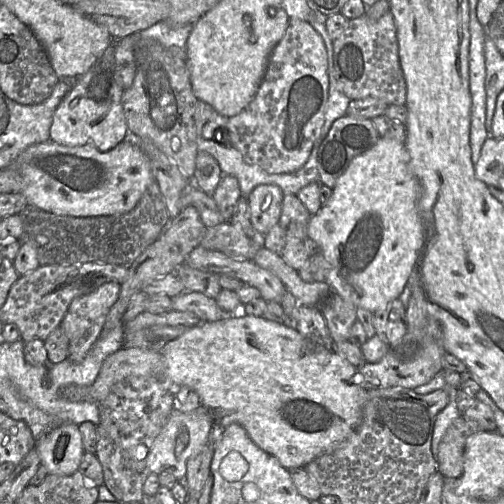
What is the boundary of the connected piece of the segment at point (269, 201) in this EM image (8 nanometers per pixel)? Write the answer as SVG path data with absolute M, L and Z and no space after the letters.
M262 184L248 197L251 221L259 236L264 236L280 221L284 194L276 185Z

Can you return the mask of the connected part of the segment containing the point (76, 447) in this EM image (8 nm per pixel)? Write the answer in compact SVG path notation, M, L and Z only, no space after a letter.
M62 424L40 437L35 448L49 474L71 475L79 470L84 447L78 425Z

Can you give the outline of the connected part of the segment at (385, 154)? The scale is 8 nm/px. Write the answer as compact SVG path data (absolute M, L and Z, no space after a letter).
M380 137L370 150L351 160L347 170L338 178L331 198L325 205L322 205L318 213L311 216L308 225L308 237L318 244L320 252L327 261L326 282L332 291L336 291L342 297L351 301L357 308L364 308L372 313L384 311L391 301L400 297L409 281L425 241L424 225L418 212L419 195L419 183L412 172L411 158L405 143Z

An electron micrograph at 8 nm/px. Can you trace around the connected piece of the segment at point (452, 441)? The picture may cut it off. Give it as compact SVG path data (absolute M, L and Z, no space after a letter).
M462 415L448 427L437 454L437 471L444 478L459 478L463 474L466 439L480 431L483 430L477 422L466 420Z

